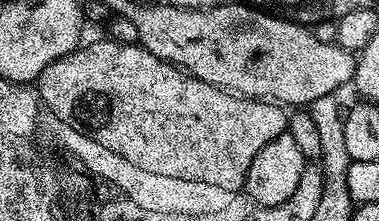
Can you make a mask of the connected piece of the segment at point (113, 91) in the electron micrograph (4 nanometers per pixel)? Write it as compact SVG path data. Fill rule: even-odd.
M111 38L98 40L95 44L89 42L62 56L56 62L47 66L36 81L38 93L44 98L46 108L58 119L58 123L65 126L71 133L79 132L98 142L107 153L111 152L111 157L127 160L134 167L140 170L148 170L148 174L168 174L168 178L188 178L192 182L204 182L208 186L220 186L220 190L225 194L238 194L245 189L248 166L252 166L252 158L260 154L260 150L272 138L276 138L280 133L287 131L288 112L285 107L279 106L268 100L251 100L245 96L239 96L232 92L224 92L221 88L213 88L208 82L198 80L188 72L183 72L177 68L175 72L170 72L170 80L162 80L162 65L166 61L156 58L156 54L149 52L138 44L124 45ZM166 84L182 84L182 88L166 88Z

